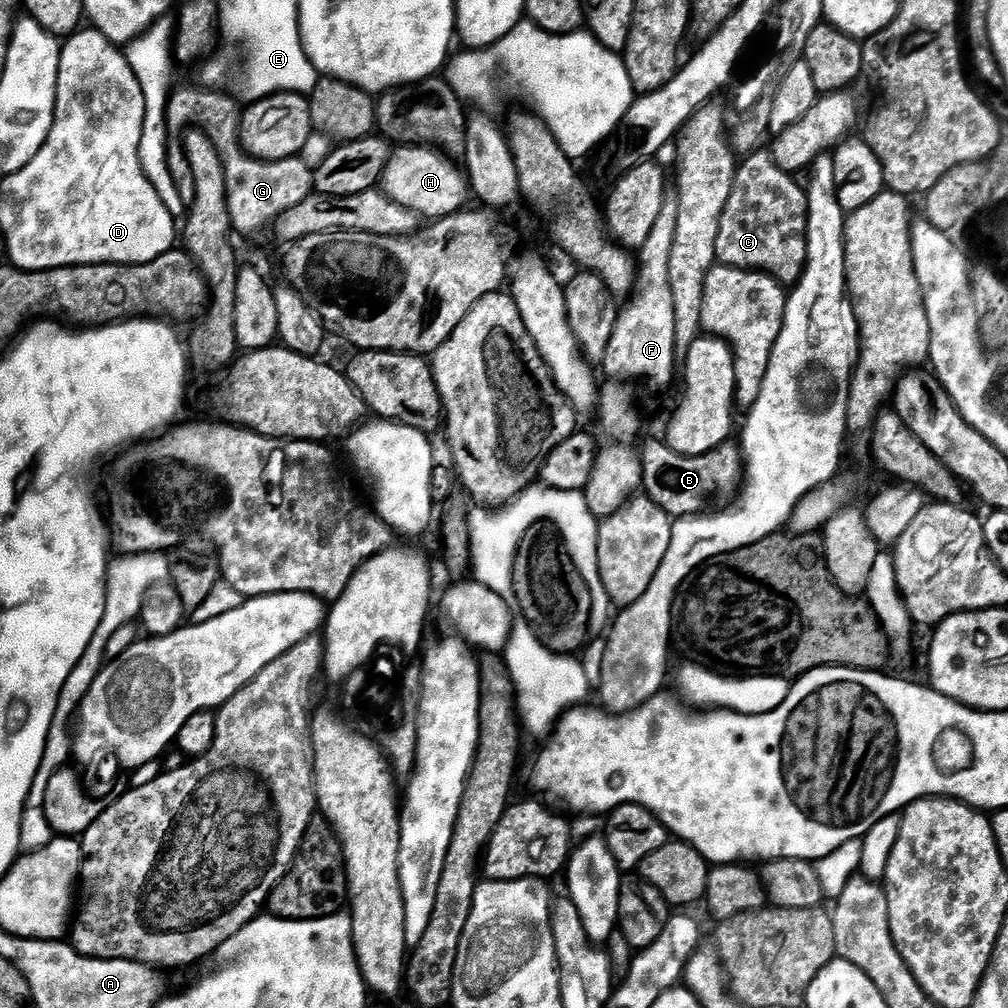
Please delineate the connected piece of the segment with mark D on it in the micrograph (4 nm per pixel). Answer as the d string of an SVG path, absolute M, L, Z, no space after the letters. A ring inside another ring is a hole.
M88 26L77 30L63 41L60 51L60 78L58 80L58 94L56 95L56 126L48 143L30 163L20 172L11 173L4 184L8 191L8 256L13 265L24 268L28 272L41 272L47 268L69 268L75 264L145 264L162 254L173 251L178 240L178 220L166 210L158 190L144 175L140 147L144 137L144 123L146 122L146 94L138 82L136 72L130 66L127 55L117 45L111 44L101 32Z

